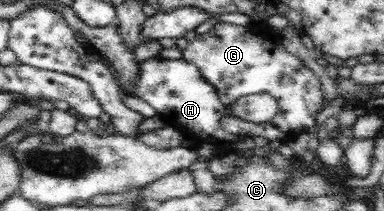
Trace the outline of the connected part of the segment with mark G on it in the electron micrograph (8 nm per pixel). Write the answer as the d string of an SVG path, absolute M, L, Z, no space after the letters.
M265 20L246 26L220 22L208 33L197 34L182 51L183 60L195 65L207 84L215 88L222 105L229 107L239 97L253 93L267 93L278 104L278 111L267 123L255 124L237 117L221 118L220 127L237 137L259 137L276 145L289 143L315 125L315 116L321 112L320 83L313 73L281 44L280 31L271 30Z

